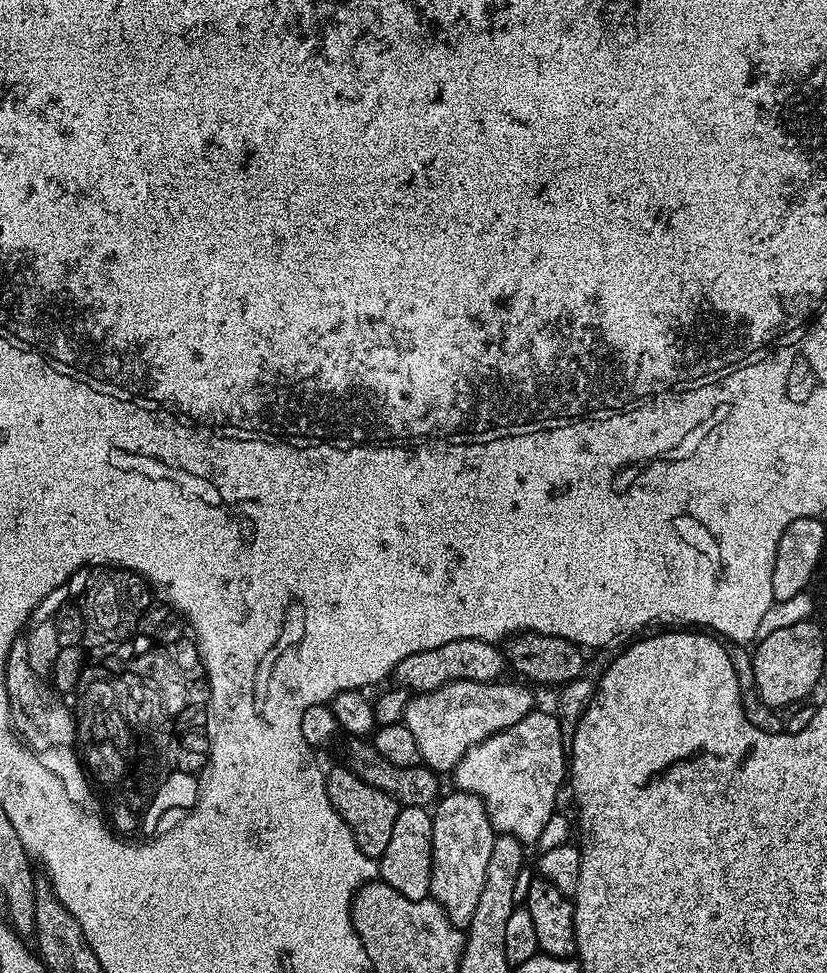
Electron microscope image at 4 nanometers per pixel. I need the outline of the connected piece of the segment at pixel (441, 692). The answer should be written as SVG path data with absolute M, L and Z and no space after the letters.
M450 682L433 692L413 695L404 711L403 724L418 741L420 759L425 768L437 774L451 773L471 748L486 738L522 722L534 711L531 687L505 682Z

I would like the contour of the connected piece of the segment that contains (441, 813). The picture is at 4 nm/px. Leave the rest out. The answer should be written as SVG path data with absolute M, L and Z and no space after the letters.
M452 790L449 796L444 794L437 799L432 812L430 896L440 903L442 910L446 910L446 916L455 928L467 930L474 918L497 835L481 796Z

